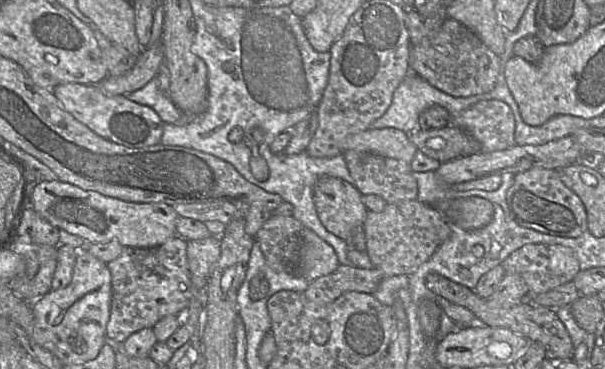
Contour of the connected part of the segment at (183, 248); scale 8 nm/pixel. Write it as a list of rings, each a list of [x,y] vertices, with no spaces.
[[[175,236],[151,248],[125,247],[121,255],[107,264],[111,273],[112,301],[106,327],[107,341],[123,343],[130,335],[153,326],[165,316],[179,315],[192,299],[192,281],[187,261],[187,241]]]

